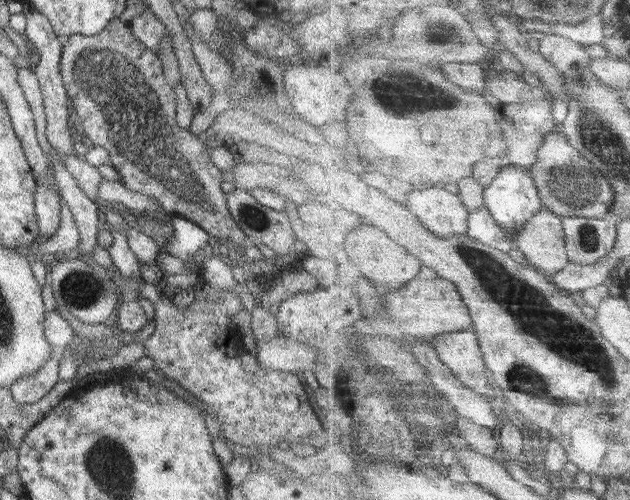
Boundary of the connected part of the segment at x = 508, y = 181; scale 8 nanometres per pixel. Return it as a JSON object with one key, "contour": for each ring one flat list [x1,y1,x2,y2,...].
{"contour":[[513,164,502,168,492,183,485,186,483,201,485,205,469,215,467,235,508,254,515,248,513,236,544,208,530,170]]}

